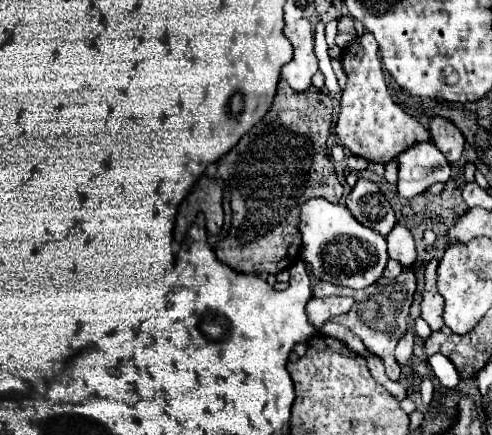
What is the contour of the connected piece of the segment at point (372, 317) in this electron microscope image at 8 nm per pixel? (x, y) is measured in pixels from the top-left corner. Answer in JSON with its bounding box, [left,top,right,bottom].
[313,270,415,380]

